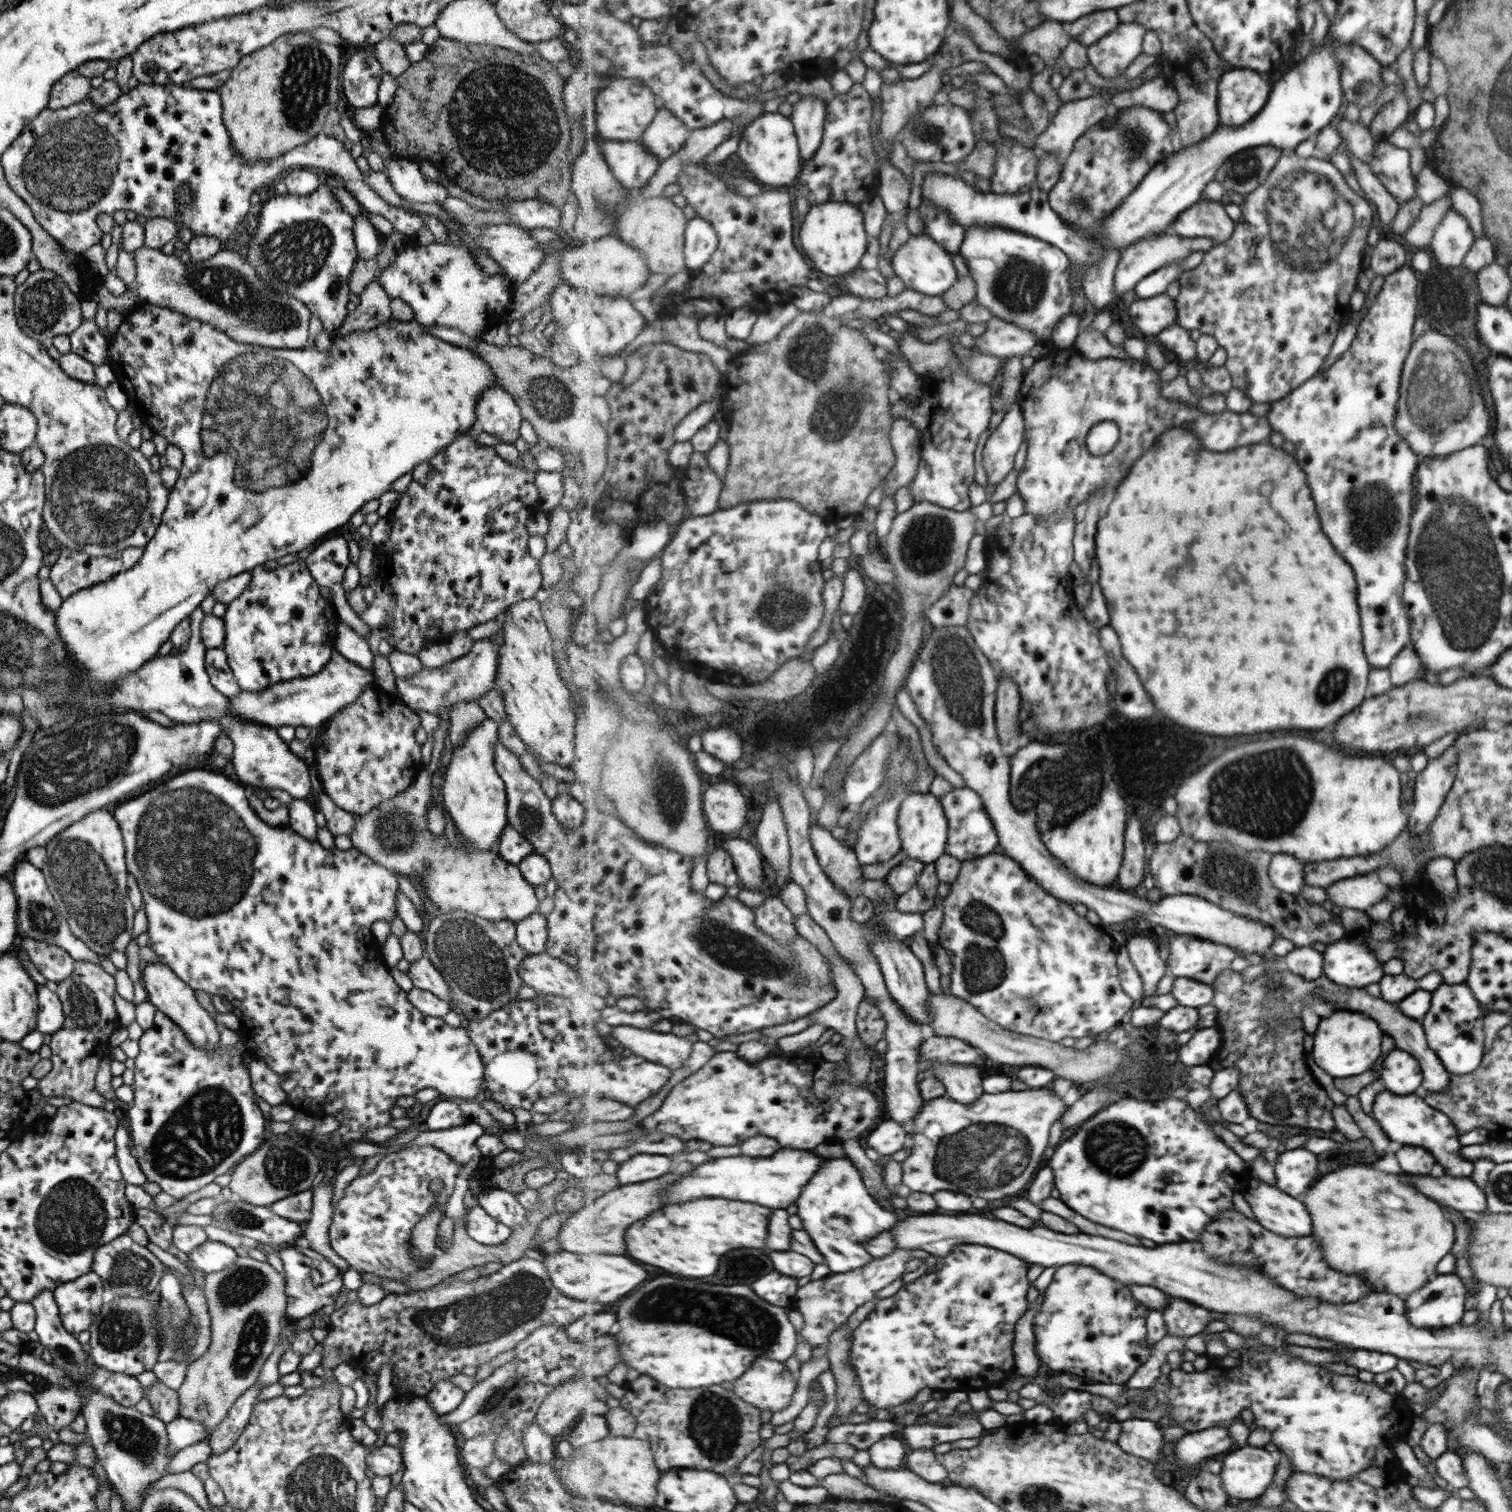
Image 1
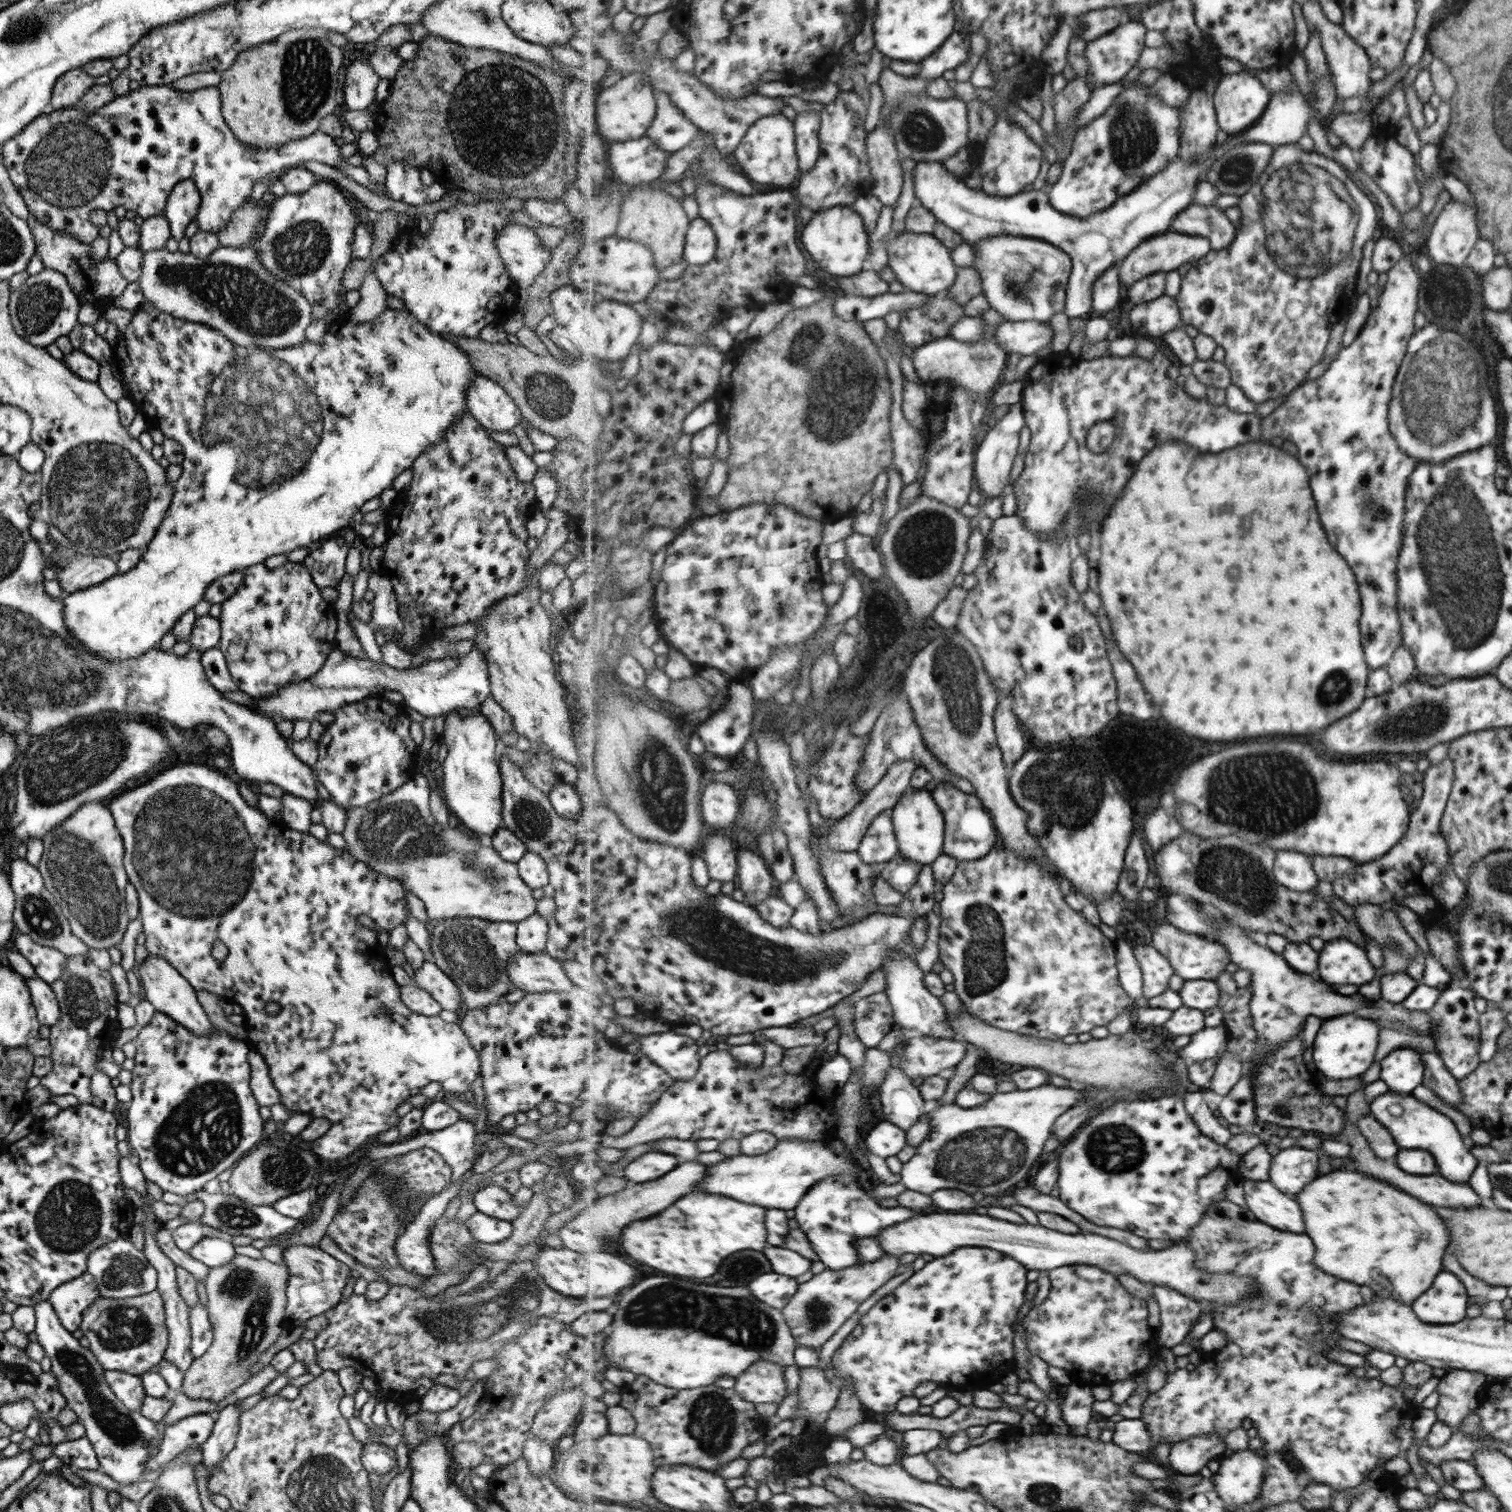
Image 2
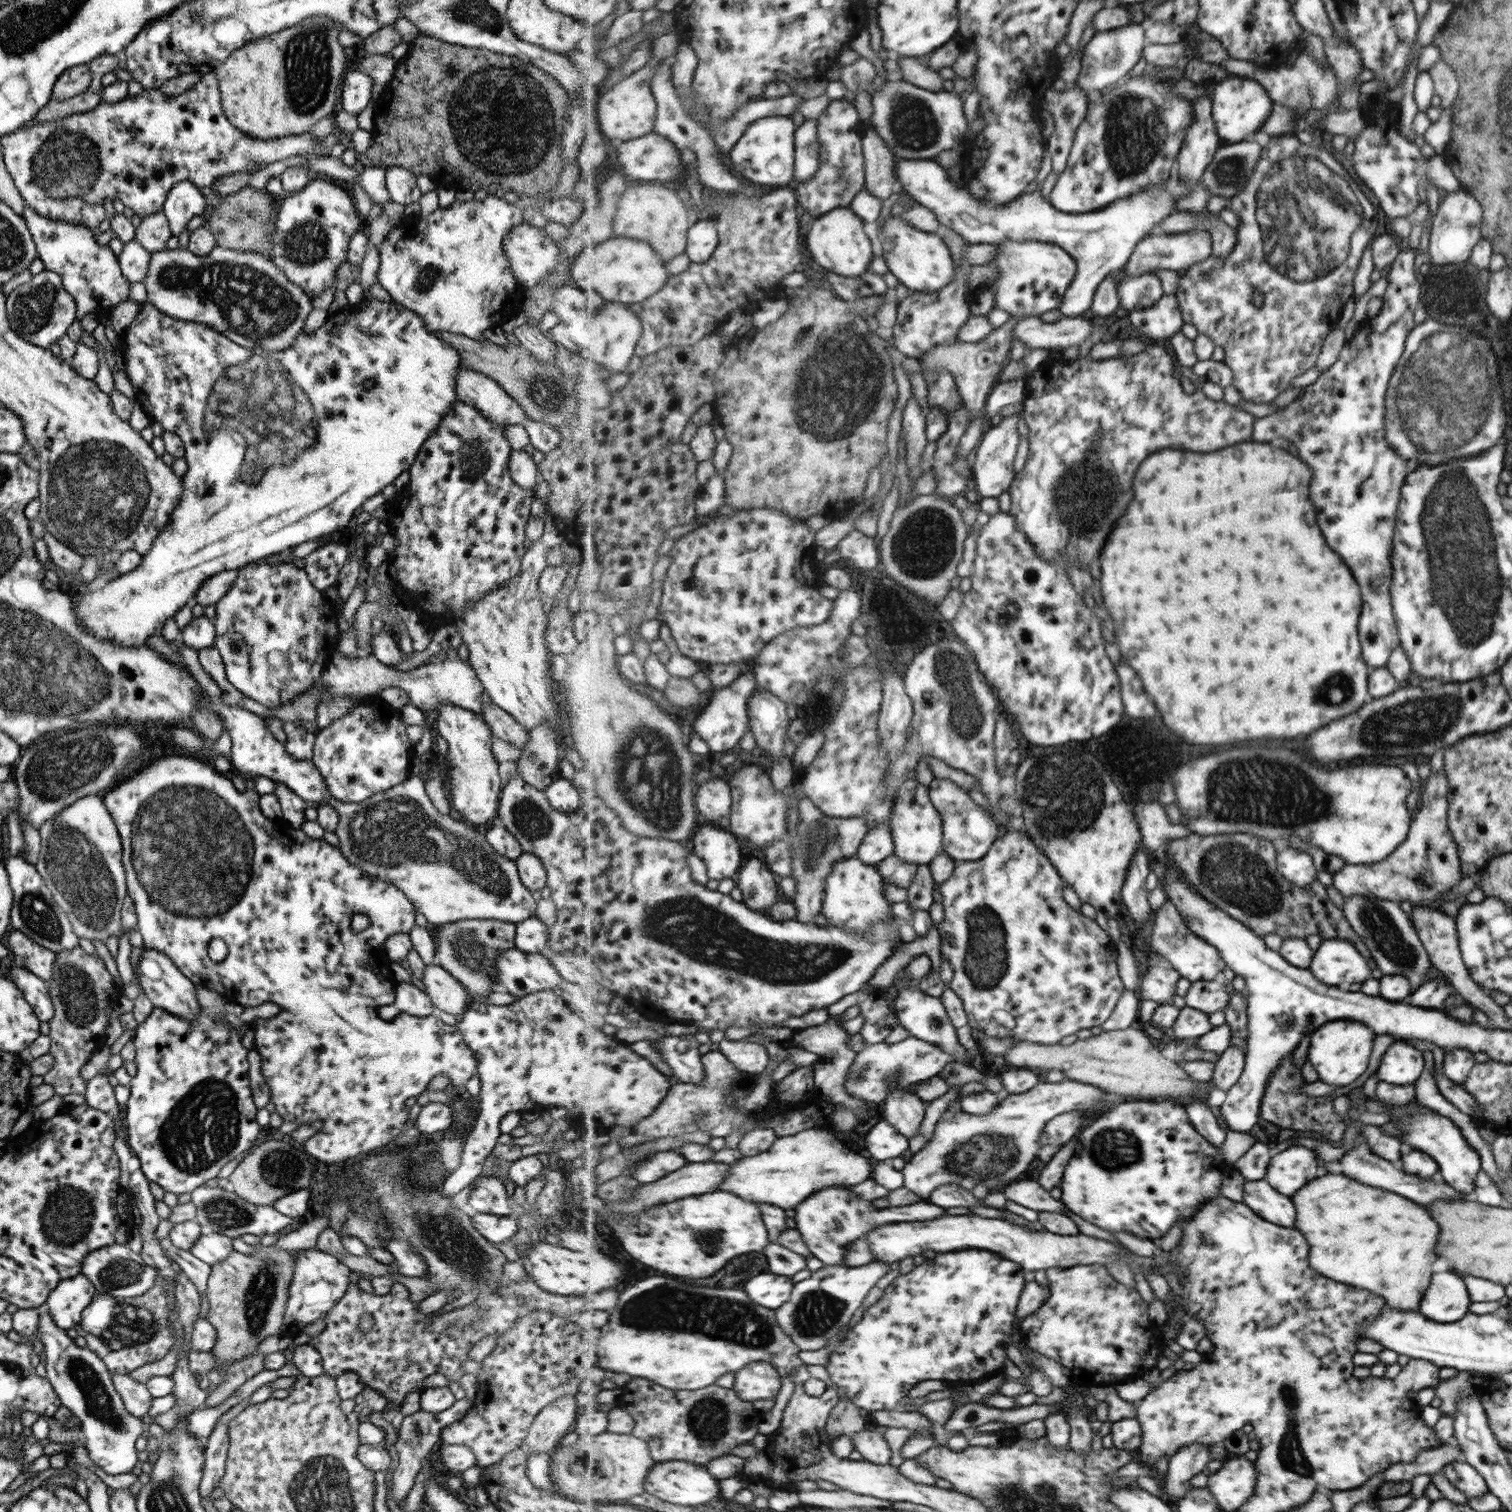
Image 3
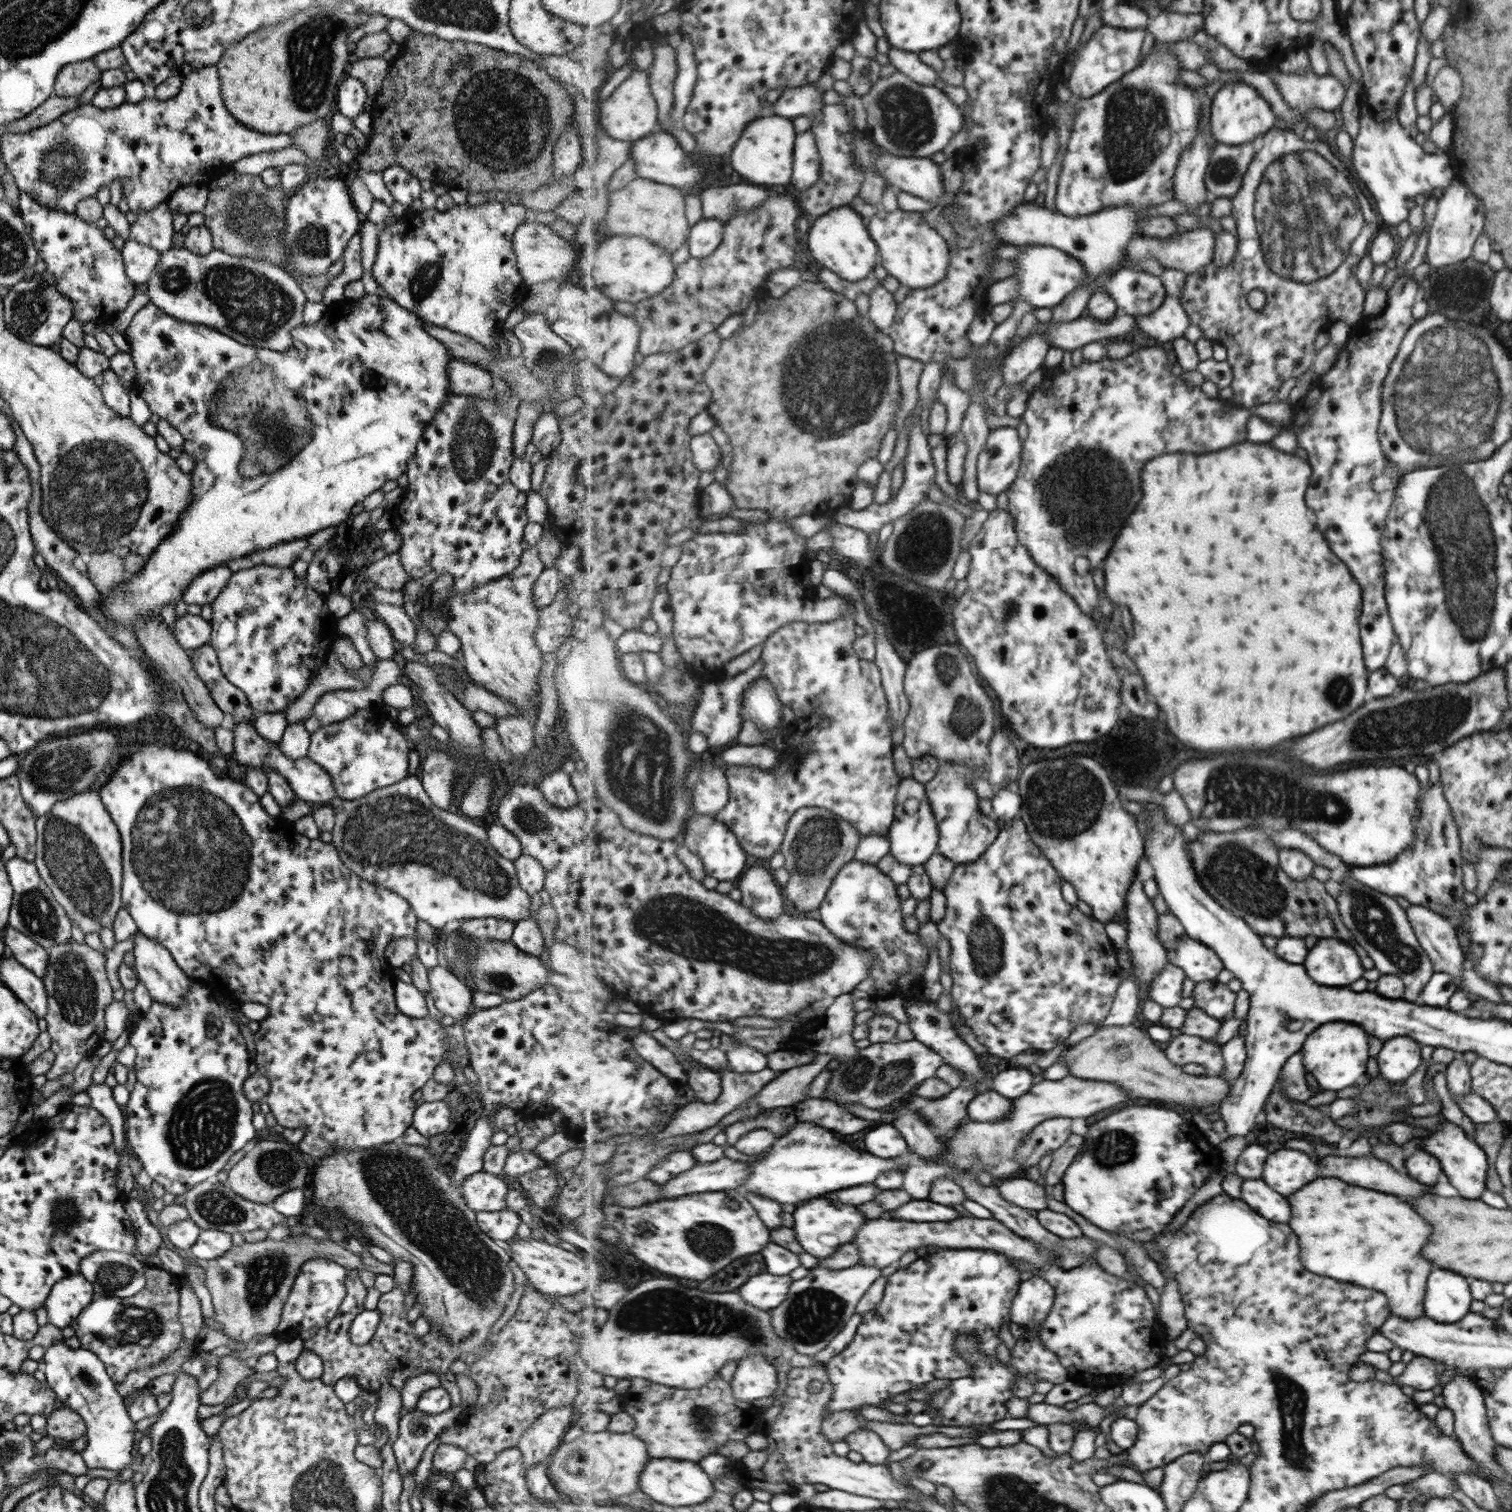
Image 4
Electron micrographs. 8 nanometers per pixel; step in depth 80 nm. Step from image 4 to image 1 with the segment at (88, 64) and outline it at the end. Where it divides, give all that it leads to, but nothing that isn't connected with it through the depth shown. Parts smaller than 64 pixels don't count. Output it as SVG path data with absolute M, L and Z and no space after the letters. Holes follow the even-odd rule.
M76 70L65 73L50 87L47 109L64 109L65 106L75 105L86 98L91 88L90 79L85 78Z

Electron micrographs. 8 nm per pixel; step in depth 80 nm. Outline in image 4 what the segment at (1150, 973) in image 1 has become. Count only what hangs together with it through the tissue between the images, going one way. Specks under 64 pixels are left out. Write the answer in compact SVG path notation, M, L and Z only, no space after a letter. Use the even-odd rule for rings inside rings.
M1169 964L1152 984L1151 1000L1163 1008L1175 1008L1183 1000L1183 984L1187 980L1187 973L1173 964Z

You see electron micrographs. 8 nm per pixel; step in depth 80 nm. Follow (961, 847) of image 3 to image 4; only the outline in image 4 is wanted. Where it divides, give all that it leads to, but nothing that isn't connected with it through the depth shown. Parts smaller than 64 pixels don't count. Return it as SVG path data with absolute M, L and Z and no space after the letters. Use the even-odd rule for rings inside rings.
M942 761L936 777L928 783L929 799L941 830L939 852L956 862L957 866L983 857L1000 833L997 819L981 812L979 796L969 785L970 776L985 776L985 770Z

